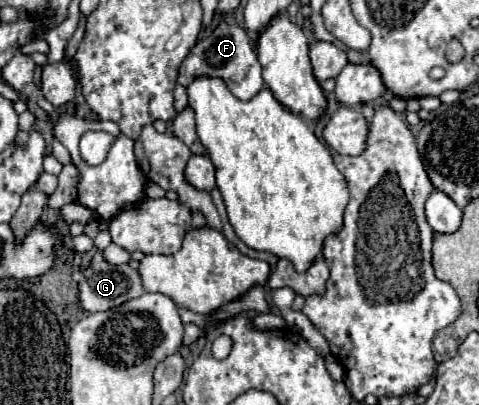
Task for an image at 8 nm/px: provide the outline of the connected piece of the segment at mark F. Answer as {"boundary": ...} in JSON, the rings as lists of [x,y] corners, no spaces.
{"boundary":[[[223,16],[221,22],[211,30],[209,36],[201,38],[193,50],[187,54],[179,68],[179,78],[177,82],[187,86],[195,76],[219,76],[225,80],[229,90],[239,98],[239,100],[249,100],[253,98],[261,88],[263,88],[263,76],[261,76],[261,64],[255,56],[255,50],[251,46],[251,40],[237,24],[233,16]]]}

